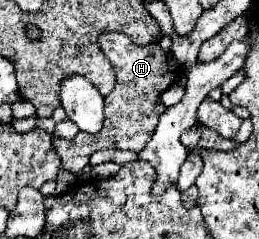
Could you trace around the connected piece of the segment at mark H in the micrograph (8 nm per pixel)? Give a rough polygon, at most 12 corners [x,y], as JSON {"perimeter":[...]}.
{"perimeter":[[99,35],[115,71],[97,135],[53,139],[79,173],[101,149],[141,151],[183,73],[159,43]]}

